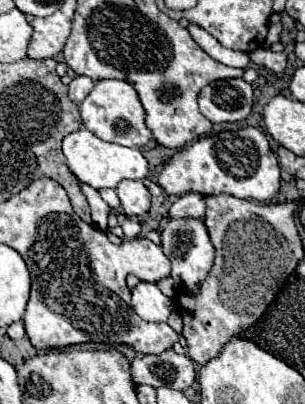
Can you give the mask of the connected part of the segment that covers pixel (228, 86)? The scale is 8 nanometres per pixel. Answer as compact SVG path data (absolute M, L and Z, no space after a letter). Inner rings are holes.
M222 79L206 85L200 95L200 113L212 123L242 121L252 109L252 87L244 79Z

